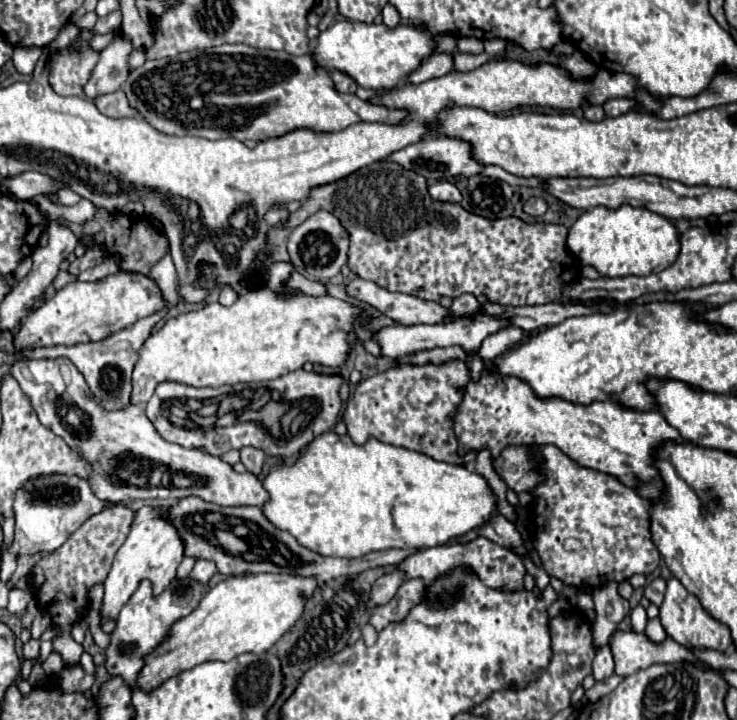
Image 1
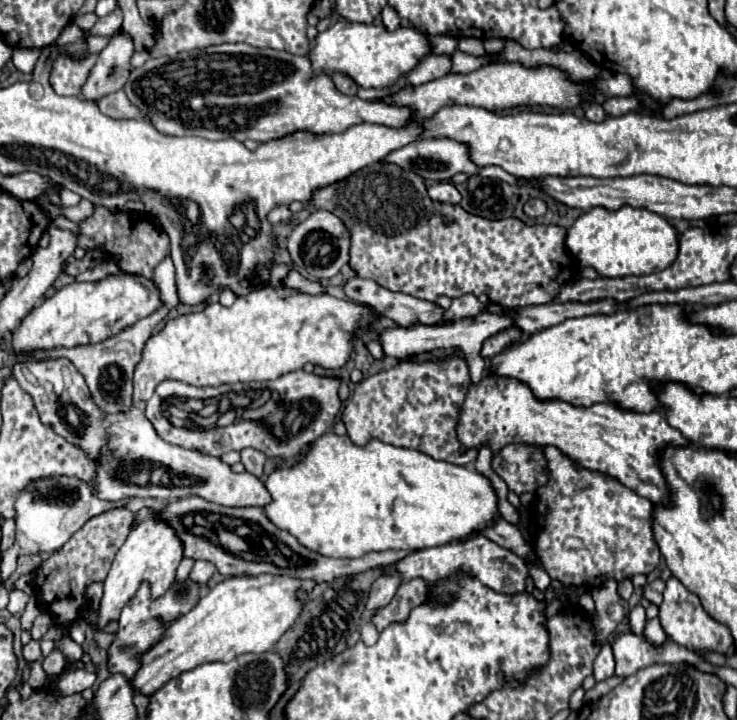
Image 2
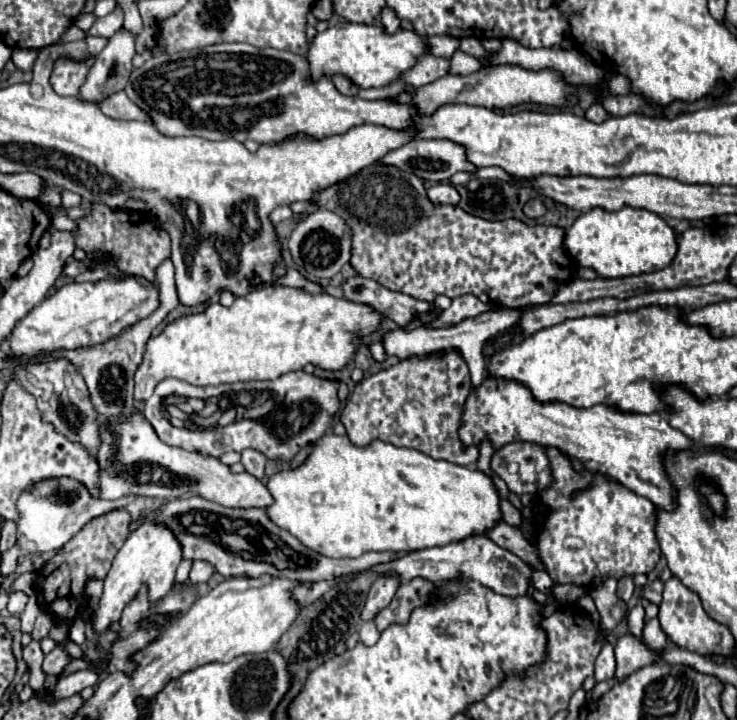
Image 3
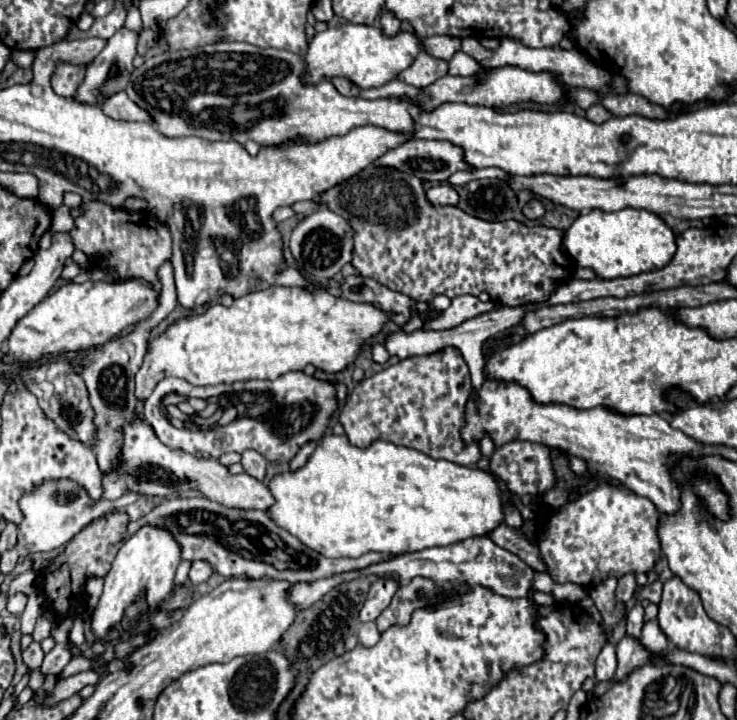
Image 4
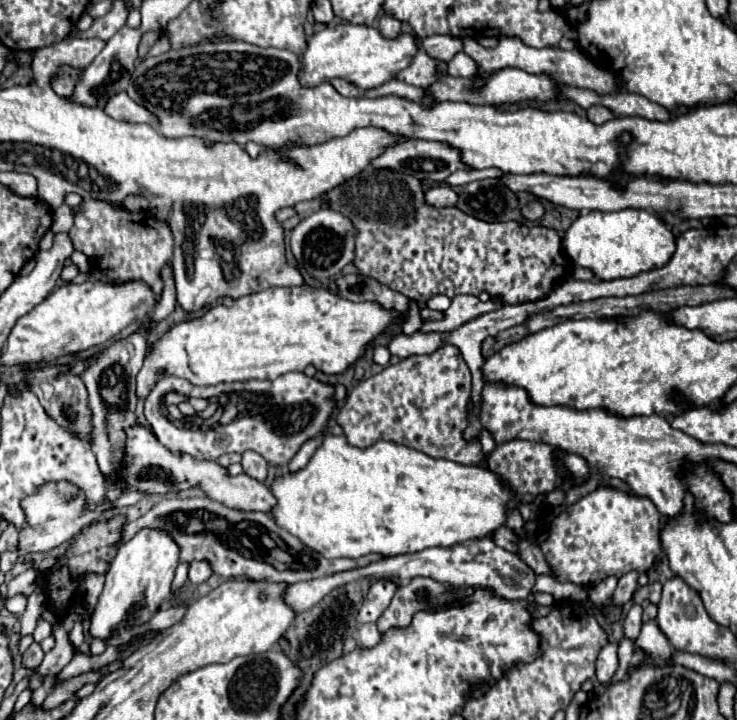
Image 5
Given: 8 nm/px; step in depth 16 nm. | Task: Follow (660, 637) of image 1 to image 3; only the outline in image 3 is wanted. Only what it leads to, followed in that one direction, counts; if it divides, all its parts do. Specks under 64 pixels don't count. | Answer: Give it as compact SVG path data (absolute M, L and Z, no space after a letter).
M656 618L646 622L646 626L644 626L644 630L642 630L642 642L644 642L650 650L654 650L654 652L662 652L662 650L668 648L668 638L666 638L666 634L662 632L662 628L660 628L660 624L658 624Z

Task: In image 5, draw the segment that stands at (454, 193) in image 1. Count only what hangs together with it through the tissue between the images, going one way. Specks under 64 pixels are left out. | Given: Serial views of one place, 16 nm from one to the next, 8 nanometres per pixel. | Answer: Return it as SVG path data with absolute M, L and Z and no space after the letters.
M432 186L426 190L426 204L434 208L444 208L444 206L454 206L456 204L456 194L450 186Z

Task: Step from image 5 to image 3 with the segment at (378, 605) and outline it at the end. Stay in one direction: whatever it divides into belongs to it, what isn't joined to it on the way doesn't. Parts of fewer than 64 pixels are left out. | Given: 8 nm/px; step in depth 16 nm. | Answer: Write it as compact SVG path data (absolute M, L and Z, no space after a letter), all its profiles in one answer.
M380 576L368 592L368 600L360 612L360 618L364 622L374 620L390 604L398 586L400 586L400 580L396 576Z

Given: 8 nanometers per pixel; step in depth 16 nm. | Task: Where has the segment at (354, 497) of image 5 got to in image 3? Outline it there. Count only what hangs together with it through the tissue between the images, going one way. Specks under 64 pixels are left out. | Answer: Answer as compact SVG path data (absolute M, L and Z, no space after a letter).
M324 434L308 460L294 470L274 474L268 480L268 490L274 496L272 508L266 510L272 522L328 558L358 558L366 552L414 552L426 546L446 546L486 534L502 522L500 494L492 476L382 440L358 448L350 444L348 436Z

